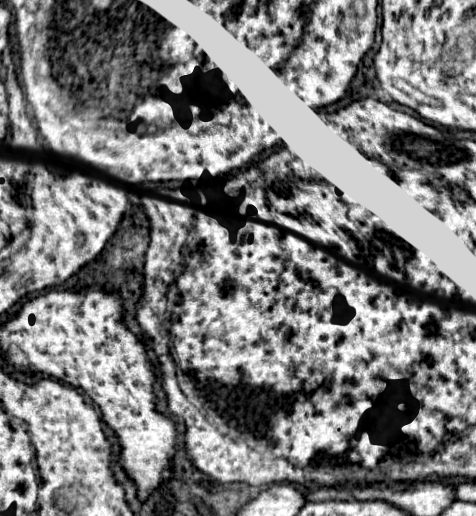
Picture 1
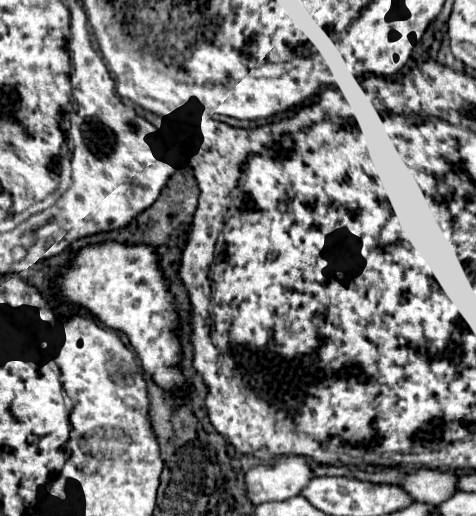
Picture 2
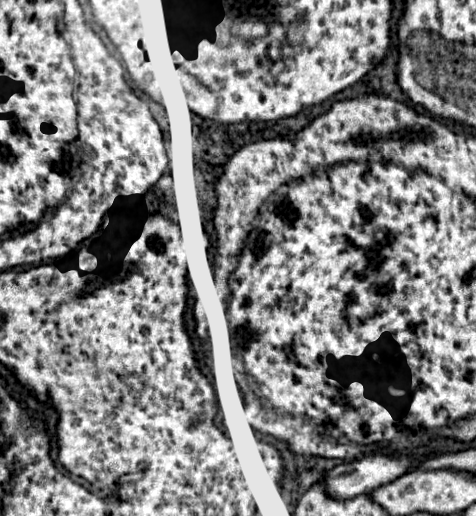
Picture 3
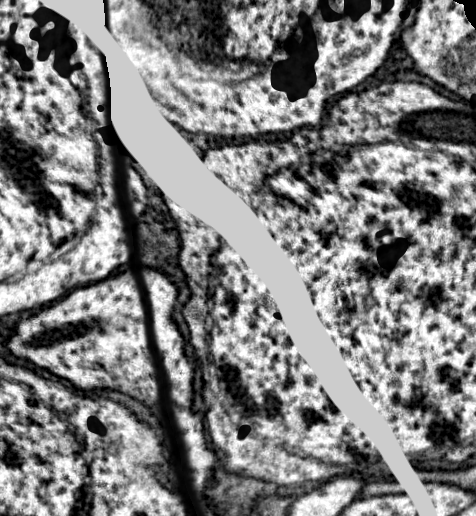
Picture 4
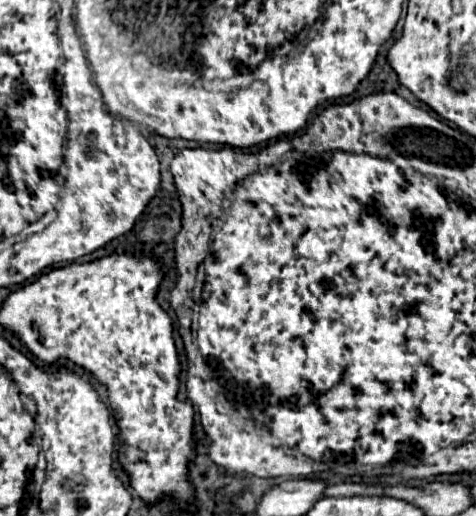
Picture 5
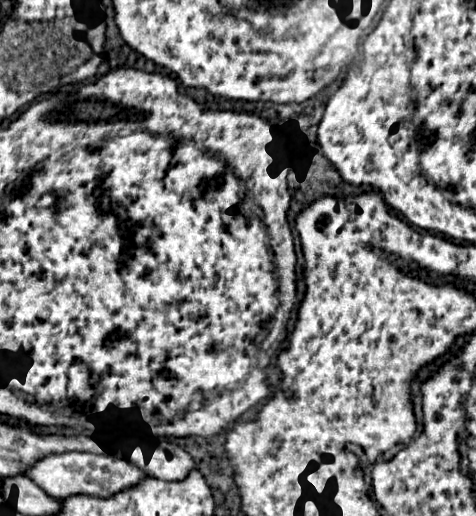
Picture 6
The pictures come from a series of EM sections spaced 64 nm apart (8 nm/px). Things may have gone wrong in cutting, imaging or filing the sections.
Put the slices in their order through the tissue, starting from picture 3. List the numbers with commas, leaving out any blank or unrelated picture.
3, 6, 4, 5, 1, 2

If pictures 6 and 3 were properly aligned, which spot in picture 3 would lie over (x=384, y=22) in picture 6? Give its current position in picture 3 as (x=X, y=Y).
(x=93, y=53)

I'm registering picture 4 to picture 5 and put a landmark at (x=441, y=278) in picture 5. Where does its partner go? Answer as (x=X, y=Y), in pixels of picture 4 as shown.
(x=475, y=259)

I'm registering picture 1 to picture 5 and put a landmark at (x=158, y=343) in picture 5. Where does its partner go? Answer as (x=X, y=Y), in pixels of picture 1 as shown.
(x=140, y=360)

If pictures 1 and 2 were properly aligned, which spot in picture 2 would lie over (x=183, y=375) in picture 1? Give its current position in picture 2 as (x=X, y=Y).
(x=221, y=332)

